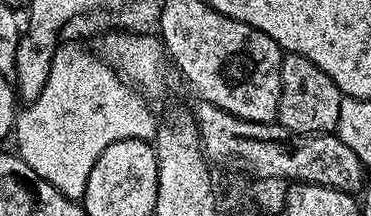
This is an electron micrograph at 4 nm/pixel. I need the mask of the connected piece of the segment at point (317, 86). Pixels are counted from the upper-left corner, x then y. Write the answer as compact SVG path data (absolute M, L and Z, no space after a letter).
M285 53L281 58L281 94L275 118L291 133L332 133L339 123L343 94L335 87L327 71L319 71L311 59L298 53Z

